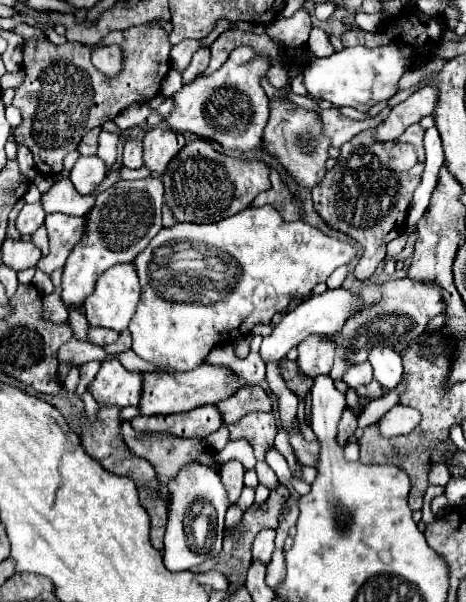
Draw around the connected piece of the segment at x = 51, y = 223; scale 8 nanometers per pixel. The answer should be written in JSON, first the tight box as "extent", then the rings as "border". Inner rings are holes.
{"extent":[37,214,85,274],"border":[[[47,214],[45,228],[49,234],[49,254],[43,256],[37,264],[39,270],[51,274],[57,268],[65,266],[67,254],[73,244],[77,244],[85,230],[85,218],[67,216],[67,214]]]}

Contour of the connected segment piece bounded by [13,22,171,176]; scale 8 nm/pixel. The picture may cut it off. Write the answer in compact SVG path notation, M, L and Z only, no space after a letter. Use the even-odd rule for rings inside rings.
M147 22L133 26L129 30L109 32L101 46L119 44L129 56L129 70L125 72L125 82L107 80L91 64L93 48L79 42L65 42L65 46L55 46L49 38L27 40L23 46L23 72L25 80L15 90L13 106L21 110L23 124L13 130L17 144L31 148L35 158L35 168L43 176L55 176L63 170L63 158L75 150L81 138L95 126L113 120L119 112L131 104L143 104L153 100L161 90L169 66L169 34L163 26Z

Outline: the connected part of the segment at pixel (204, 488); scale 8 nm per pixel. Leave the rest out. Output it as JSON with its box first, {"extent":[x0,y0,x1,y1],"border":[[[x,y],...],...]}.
{"extent":[163,464,227,572],"border":[[[191,464],[183,468],[175,480],[167,482],[167,486],[171,492],[171,504],[169,504],[169,520],[165,532],[163,562],[167,570],[183,572],[191,570],[193,566],[209,558],[215,558],[221,552],[227,498],[219,472],[203,464]]]}

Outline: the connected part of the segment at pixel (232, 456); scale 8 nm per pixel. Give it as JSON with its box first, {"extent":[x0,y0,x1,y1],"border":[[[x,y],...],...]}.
{"extent":[217,440,257,470],"border":[[[247,440],[229,442],[223,450],[219,450],[217,460],[219,460],[219,462],[239,460],[247,470],[255,468],[255,464],[257,464],[257,460],[255,460],[255,456],[253,456],[253,448],[249,448],[249,442],[247,442]]]}

